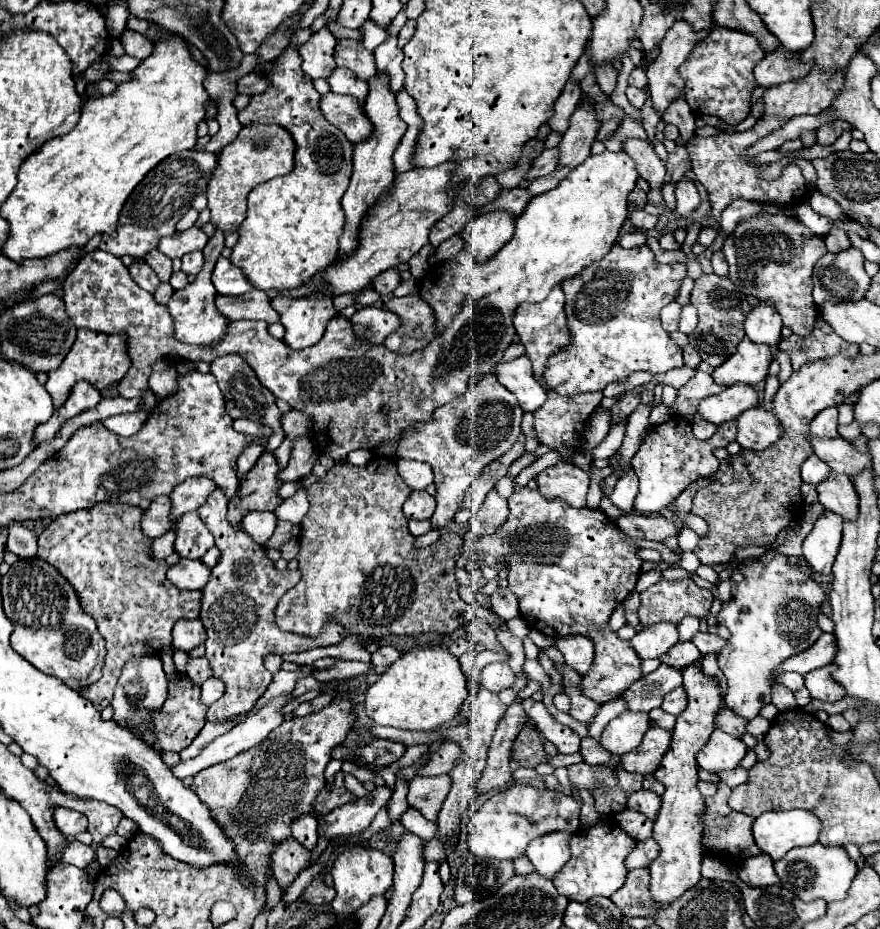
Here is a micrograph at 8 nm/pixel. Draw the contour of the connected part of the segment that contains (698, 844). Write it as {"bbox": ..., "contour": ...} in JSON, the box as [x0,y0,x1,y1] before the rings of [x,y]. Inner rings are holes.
{"bbox":[650,662,722,904],"contour":[[[698,662],[690,664],[682,670],[682,674],[684,674],[684,690],[688,694],[688,706],[678,716],[676,726],[674,726],[674,734],[672,734],[672,744],[670,744],[668,752],[664,754],[658,770],[654,772],[654,778],[658,778],[666,786],[666,792],[662,796],[660,814],[654,820],[654,834],[652,836],[660,844],[660,856],[650,864],[650,874],[652,874],[650,892],[652,892],[654,900],[662,902],[662,904],[668,904],[668,902],[676,900],[678,896],[682,896],[686,890],[690,890],[700,880],[700,864],[702,864],[702,858],[704,858],[704,854],[702,854],[702,810],[706,810],[706,804],[704,804],[704,798],[702,798],[702,794],[696,786],[698,784],[696,754],[708,742],[710,734],[714,732],[714,728],[716,728],[714,718],[716,718],[718,708],[722,706],[722,688],[712,676],[706,676],[702,672],[702,664],[698,664]]]}

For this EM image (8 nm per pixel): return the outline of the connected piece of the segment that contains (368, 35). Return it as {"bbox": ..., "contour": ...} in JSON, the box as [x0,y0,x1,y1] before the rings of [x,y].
{"bbox":[360,20,386,50],"contour":[[[366,20],[362,26],[360,26],[360,32],[362,32],[362,42],[364,42],[364,46],[368,48],[368,50],[374,50],[376,46],[380,46],[384,40],[386,40],[386,30],[380,26],[376,26],[376,22],[374,20]]]}

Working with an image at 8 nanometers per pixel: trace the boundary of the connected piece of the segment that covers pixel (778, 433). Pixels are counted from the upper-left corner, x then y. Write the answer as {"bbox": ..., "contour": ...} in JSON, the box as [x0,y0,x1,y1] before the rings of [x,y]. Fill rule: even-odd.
{"bbox":[736,406,784,450],"contour":[[[762,406],[750,408],[738,416],[738,438],[736,442],[748,450],[766,450],[770,444],[782,438],[784,430],[778,418]]]}

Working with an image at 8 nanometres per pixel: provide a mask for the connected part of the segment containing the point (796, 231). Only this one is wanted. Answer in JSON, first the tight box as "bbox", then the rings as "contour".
{"bbox":[722,214,826,336],"contour":[[[786,214],[758,216],[758,218],[746,220],[746,222],[740,222],[734,228],[734,234],[730,234],[726,238],[722,252],[730,266],[730,280],[734,282],[734,286],[738,286],[738,290],[742,290],[744,294],[752,294],[758,300],[772,300],[784,320],[784,326],[788,326],[798,336],[810,334],[810,330],[814,328],[816,316],[818,316],[818,308],[812,300],[812,270],[814,270],[816,260],[826,254],[824,238],[810,234],[810,230],[806,230],[806,226],[802,226],[802,222],[798,222],[796,218],[790,218]]]}

